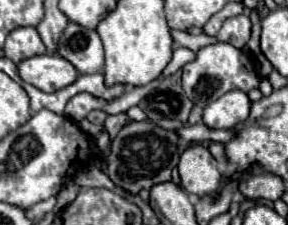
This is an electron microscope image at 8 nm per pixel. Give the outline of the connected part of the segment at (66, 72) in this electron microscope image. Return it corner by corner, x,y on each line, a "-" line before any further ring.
49,54
27,58
17,68
19,76
25,82
33,84
43,92
57,92
65,86
71,86
79,76
79,72
71,62
67,62
61,56
49,56

